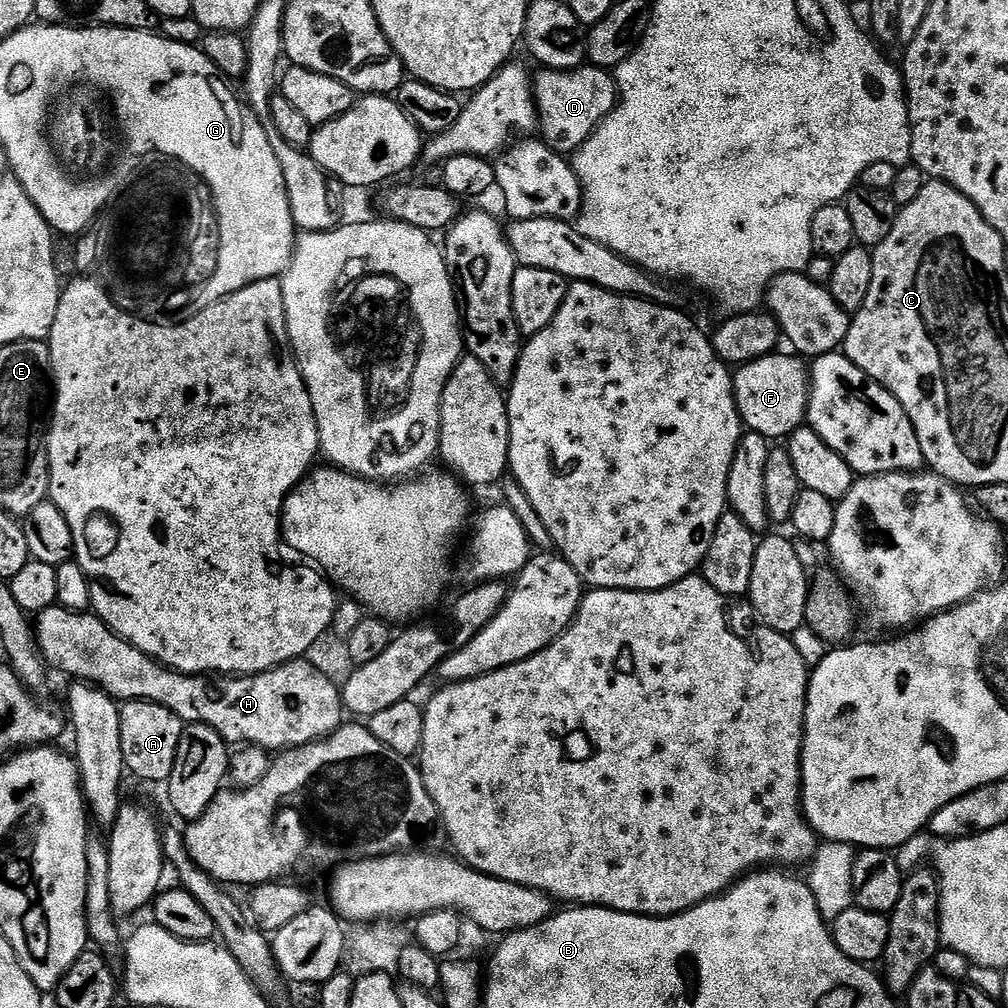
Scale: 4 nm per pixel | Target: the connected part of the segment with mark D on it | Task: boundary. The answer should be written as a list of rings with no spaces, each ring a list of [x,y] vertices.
[[[581,66],[569,72],[540,70],[534,76],[534,108],[538,113],[539,135],[544,143],[561,154],[572,154],[581,148],[592,131],[616,109],[617,99],[616,81],[607,68]]]

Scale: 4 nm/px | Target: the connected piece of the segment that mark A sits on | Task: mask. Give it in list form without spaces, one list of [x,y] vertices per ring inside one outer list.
[[[130,700],[120,704],[122,722],[122,758],[125,769],[140,780],[163,785],[174,770],[174,758],[178,758],[178,742],[185,730],[184,721],[166,706],[158,706],[149,700]]]

